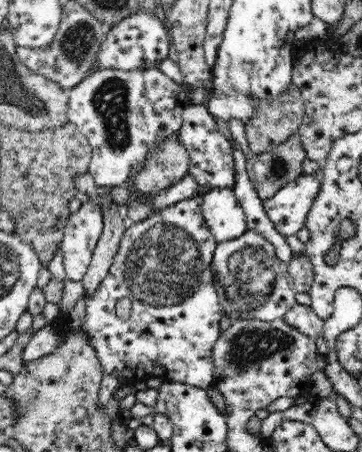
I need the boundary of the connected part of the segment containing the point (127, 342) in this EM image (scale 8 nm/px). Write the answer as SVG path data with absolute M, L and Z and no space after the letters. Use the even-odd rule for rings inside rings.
M192 197L181 200L141 223L128 225L113 265L95 294L91 298L84 296L71 308L72 312L67 315L59 314L53 323L35 332L21 352L22 364L29 364L53 353L56 342L63 333L69 336L79 328L89 333L91 343L97 349L99 362L103 365L103 382L97 397L99 408L105 408L117 386L146 382L153 377L164 382L187 383L204 389L213 385L212 348L220 337L220 322L224 320L222 306L212 283L212 274L208 269L218 244L203 219L200 199ZM121 298L129 298L131 314L121 314Z

